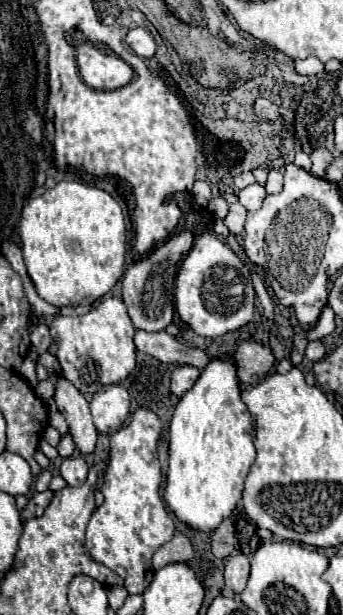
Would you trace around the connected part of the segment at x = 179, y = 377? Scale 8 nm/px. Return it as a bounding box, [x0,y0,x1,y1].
[171,365,201,397]

